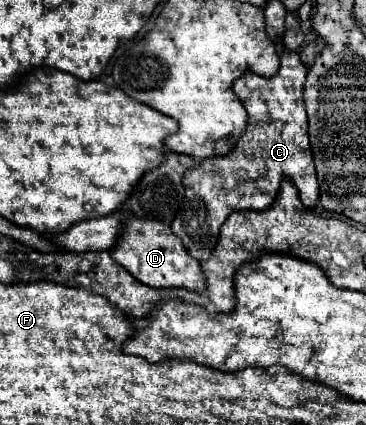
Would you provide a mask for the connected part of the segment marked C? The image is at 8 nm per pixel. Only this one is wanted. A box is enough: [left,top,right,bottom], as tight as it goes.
[172,43,318,261]

